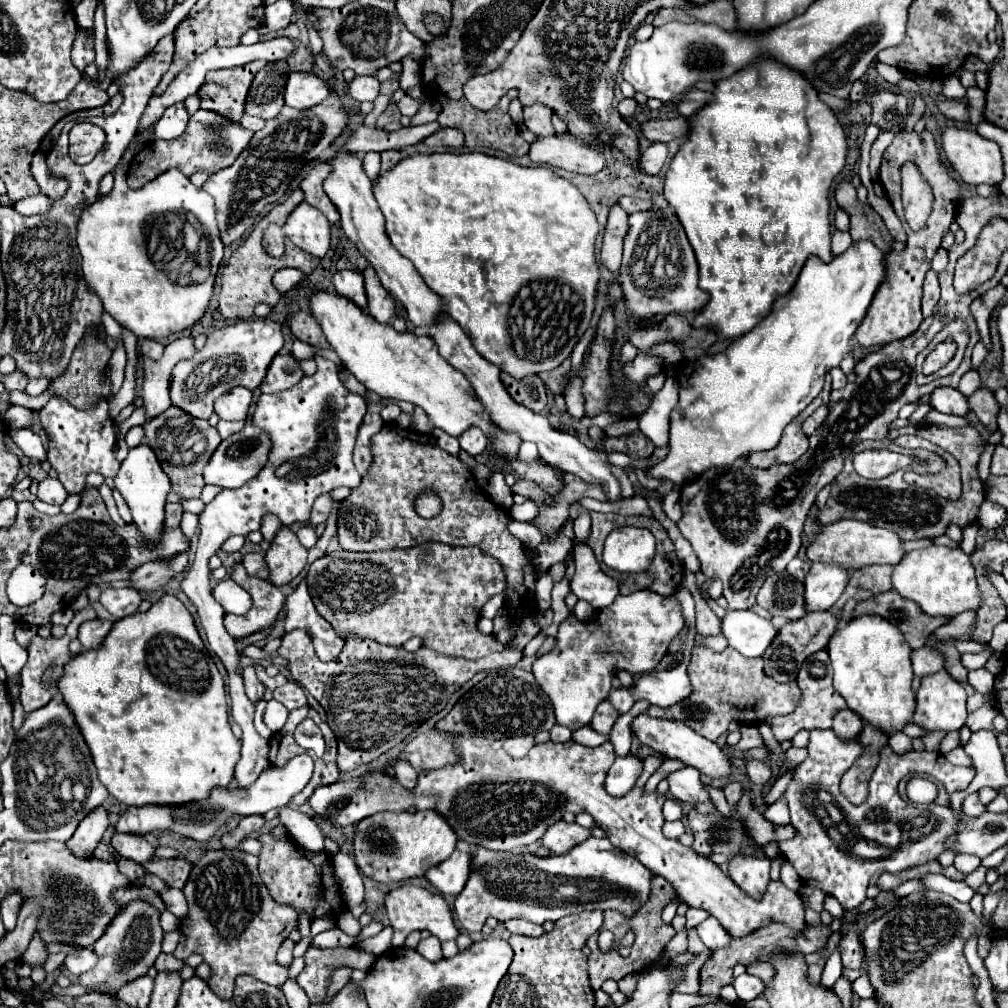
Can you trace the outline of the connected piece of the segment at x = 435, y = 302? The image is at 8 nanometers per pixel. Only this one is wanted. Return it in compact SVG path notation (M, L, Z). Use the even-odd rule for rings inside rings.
M339 150L333 156L333 174L325 180L323 188L341 214L341 228L345 228L345 236L357 246L357 250L375 268L383 288L387 292L391 292L393 298L401 300L401 304L407 308L409 320L415 326L433 324L435 314L441 312L439 298L435 296L435 292L431 292L427 288L423 278L415 272L413 264L393 248L393 244L387 236L387 230L385 230L385 216L381 214L381 210L373 198L373 184L361 166L361 158Z

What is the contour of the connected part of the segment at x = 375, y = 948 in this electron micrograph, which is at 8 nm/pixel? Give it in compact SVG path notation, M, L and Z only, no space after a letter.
M389 925L376 936L362 940L357 944L357 946L366 952L375 954L375 956L381 956L381 954L385 954L385 952L392 947L392 936L393 929Z

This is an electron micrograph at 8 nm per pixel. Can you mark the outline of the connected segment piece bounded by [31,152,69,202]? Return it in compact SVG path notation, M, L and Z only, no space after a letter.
M37 152L33 156L33 164L31 164L31 172L41 188L41 194L47 196L49 200L57 202L65 196L67 188L69 188L69 180L67 178L61 178L61 176L55 176L49 168L47 168L47 162L45 162L45 154L43 152Z

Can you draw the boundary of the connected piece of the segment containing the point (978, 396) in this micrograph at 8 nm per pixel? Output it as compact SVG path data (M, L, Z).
M985 386L977 388L975 394L969 398L971 412L979 418L979 422L989 428L991 432L997 430L997 414L999 414L999 404L995 400L995 394L987 390Z

